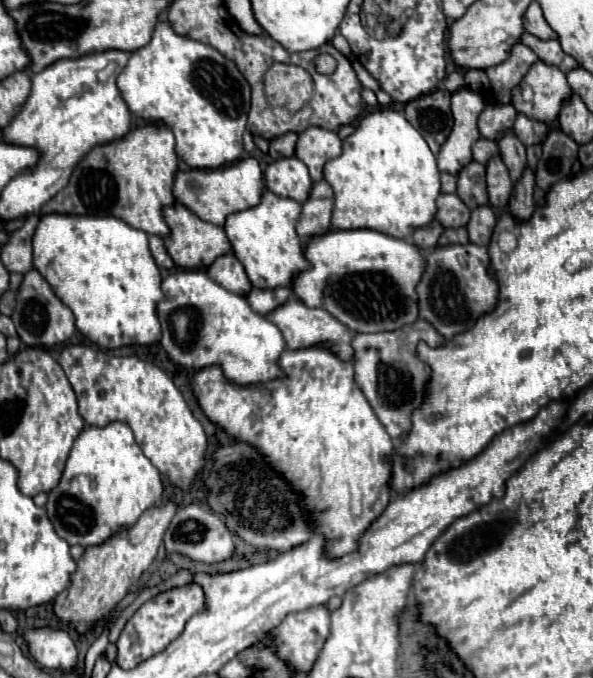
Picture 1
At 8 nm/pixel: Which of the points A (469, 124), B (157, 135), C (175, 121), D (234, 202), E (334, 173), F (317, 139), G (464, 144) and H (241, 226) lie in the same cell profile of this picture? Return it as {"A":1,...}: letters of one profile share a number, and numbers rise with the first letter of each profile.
{"A":1,"B":2,"C":3,"D":4,"E":5,"F":6,"G":1,"H":7}

